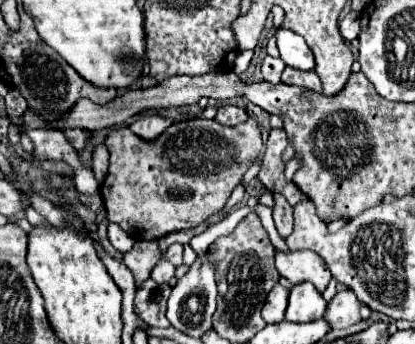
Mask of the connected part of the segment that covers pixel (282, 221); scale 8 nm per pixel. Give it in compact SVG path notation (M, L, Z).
M272 193L272 195L274 195L274 223L276 223L276 229L278 229L280 237L288 237L292 233L292 223L294 223L292 205L286 203L284 195L278 195L278 193Z

